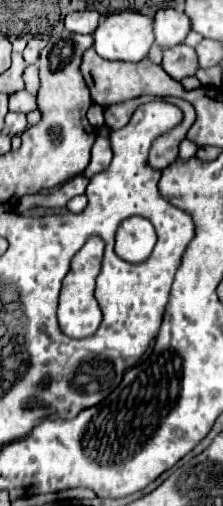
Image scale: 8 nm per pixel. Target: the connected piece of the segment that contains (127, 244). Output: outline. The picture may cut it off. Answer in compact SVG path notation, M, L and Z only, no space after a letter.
M142 216L124 220L115 235L115 253L130 263L139 263L150 256L157 241L155 229Z

